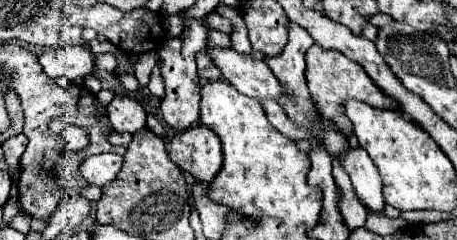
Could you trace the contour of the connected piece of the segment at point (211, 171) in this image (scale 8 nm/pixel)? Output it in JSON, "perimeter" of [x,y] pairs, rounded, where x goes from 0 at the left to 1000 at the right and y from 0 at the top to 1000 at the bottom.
{"perimeter":[[[444,521],[418,529],[414,546],[387,554],[374,579],[370,663],[427,746],[457,763],[488,696],[484,588],[462,538]]]}

